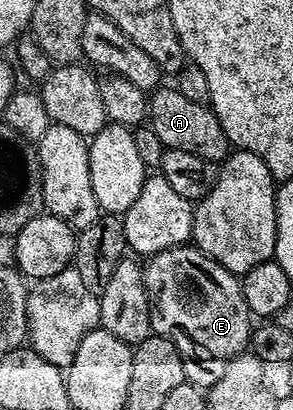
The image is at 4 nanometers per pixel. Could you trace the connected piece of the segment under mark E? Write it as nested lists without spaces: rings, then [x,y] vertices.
[[[193,246],[169,248],[149,257],[145,261],[142,277],[150,303],[150,327],[153,335],[168,338],[172,346],[182,355],[186,379],[191,384],[209,386],[215,384],[224,374],[226,364],[235,356],[247,351],[252,331],[252,313],[244,302],[239,277],[226,268],[221,268],[212,258],[208,258]]]

